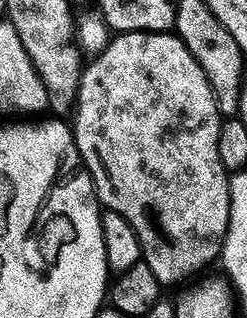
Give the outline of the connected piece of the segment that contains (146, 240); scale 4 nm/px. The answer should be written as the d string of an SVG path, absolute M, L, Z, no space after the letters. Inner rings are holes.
M173 32L164 33L120 33L107 40L106 48L97 54L94 62L87 64L82 71L82 78L78 84L78 99L72 110L72 132L74 142L78 148L78 155L82 163L90 172L94 180L94 191L98 194L99 202L105 208L116 211L132 223L132 231L136 231L136 239L140 239L142 260L152 267L152 275L162 286L178 285L181 281L189 282L197 278L201 269L206 269L210 264L217 262L222 256L222 244L226 238L226 228L230 218L230 177L220 163L220 127L223 118L216 107L216 99L200 63L192 59L192 51Z

